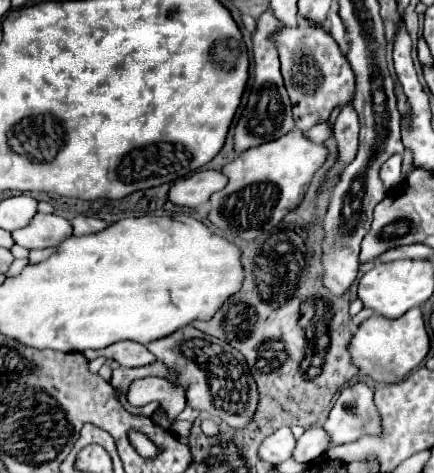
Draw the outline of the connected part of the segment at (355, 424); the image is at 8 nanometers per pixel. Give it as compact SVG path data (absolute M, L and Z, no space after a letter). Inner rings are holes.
M364 383L348 385L340 391L324 429L330 433L332 445L354 443L362 435L380 435L382 417L374 405L374 393Z

